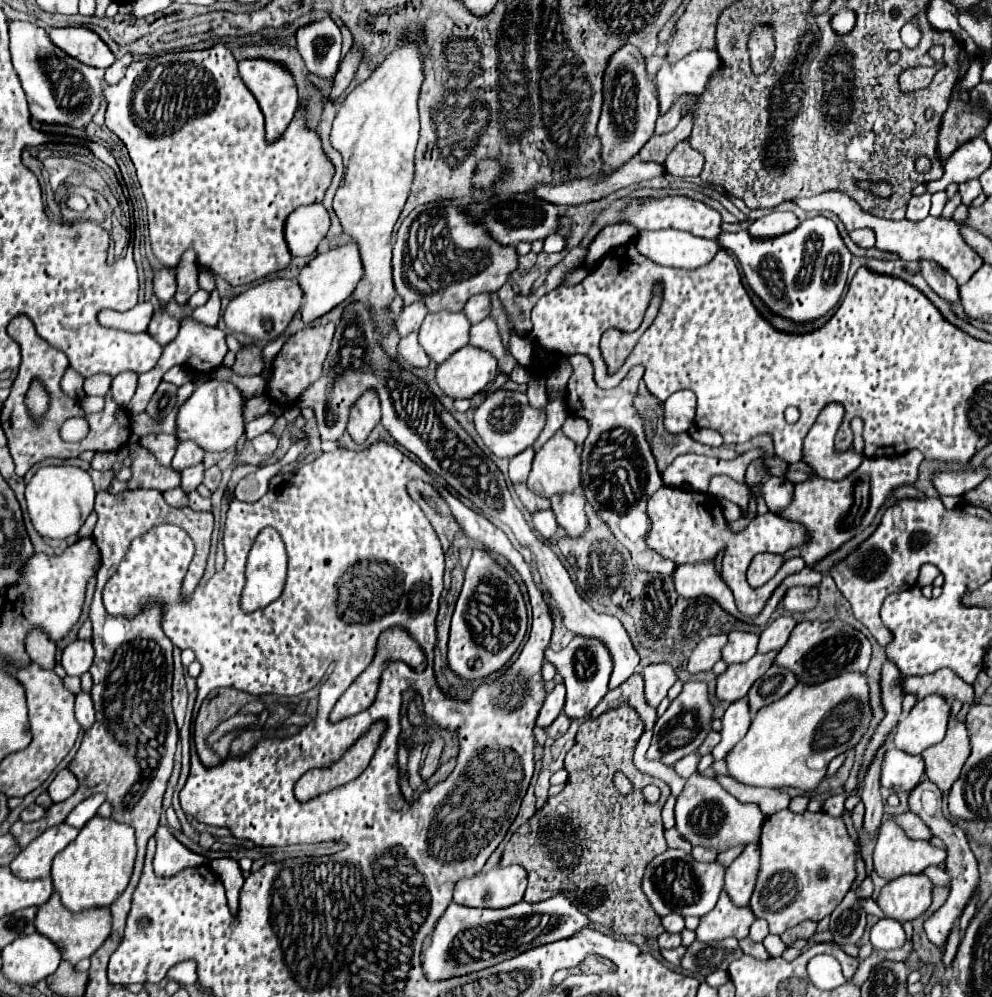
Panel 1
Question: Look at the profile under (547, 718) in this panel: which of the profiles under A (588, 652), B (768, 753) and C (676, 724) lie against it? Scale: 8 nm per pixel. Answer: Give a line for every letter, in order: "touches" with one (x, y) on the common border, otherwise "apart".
A: touches (565, 696)
B: apart
C: apart

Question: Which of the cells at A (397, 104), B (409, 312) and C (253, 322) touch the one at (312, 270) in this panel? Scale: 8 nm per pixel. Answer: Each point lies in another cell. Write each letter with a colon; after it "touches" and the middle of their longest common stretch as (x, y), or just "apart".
A: touches (359, 254)
B: apart
C: touches (302, 294)

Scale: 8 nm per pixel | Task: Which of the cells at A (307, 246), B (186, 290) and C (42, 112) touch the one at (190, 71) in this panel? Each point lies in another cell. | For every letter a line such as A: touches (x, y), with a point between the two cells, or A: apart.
A: touches (286, 221)
B: touches (193, 256)
C: touches (101, 90)

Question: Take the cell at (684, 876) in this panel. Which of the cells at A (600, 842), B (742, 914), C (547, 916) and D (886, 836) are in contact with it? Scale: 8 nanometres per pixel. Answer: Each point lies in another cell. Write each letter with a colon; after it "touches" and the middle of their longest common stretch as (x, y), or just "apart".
A: touches (642, 889)
B: touches (714, 905)
C: apart
D: apart

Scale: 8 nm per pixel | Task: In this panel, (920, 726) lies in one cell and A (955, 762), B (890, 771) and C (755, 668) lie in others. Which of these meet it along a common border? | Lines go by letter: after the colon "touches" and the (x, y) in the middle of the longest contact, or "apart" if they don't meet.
A: touches (941, 740)
B: touches (903, 750)
C: apart

